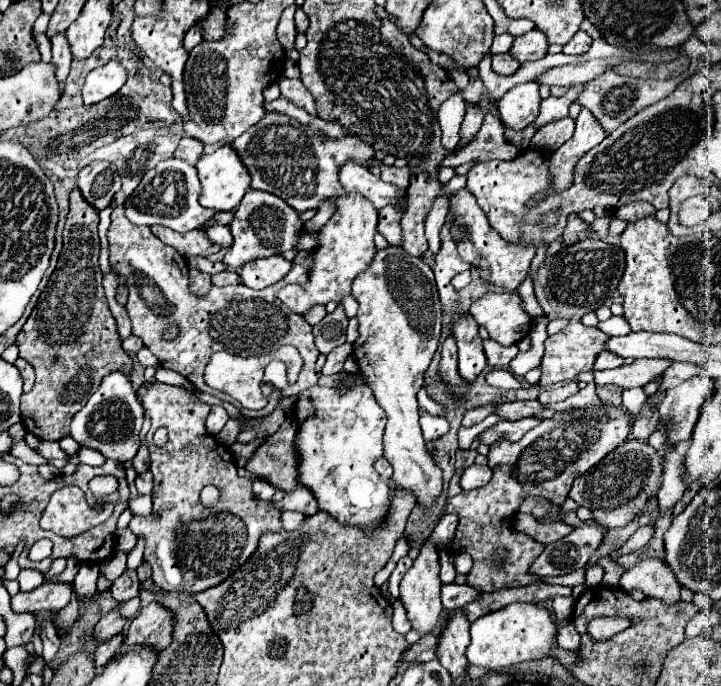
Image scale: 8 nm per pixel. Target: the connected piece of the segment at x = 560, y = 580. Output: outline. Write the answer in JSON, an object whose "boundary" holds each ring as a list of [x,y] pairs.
{"boundary":[[[571,572],[571,574],[567,574],[567,576],[557,576],[557,578],[551,578],[551,580],[547,580],[549,584],[561,584],[561,586],[571,586],[571,588],[575,588],[575,586],[581,586],[583,582],[585,582],[585,572]]]}

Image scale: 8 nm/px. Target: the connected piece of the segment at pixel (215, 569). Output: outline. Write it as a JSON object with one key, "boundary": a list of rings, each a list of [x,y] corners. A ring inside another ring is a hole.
{"boundary":[[[153,382],[151,388],[141,386],[141,404],[151,416],[151,430],[147,444],[151,452],[153,475],[153,512],[145,518],[133,516],[129,528],[135,536],[145,540],[145,562],[151,564],[153,582],[165,592],[195,594],[223,582],[259,542],[259,534],[267,530],[281,530],[279,510],[271,502],[257,500],[251,492],[251,480],[237,474],[235,456],[225,444],[205,430],[205,418],[211,410],[191,392]],[[157,428],[167,428],[165,446],[153,444]],[[205,486],[221,488],[221,502],[217,506],[203,506],[199,494]]]}

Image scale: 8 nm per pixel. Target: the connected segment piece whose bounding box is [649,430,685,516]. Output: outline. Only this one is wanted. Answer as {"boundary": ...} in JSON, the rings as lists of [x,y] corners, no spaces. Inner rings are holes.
{"boundary":[[[655,430],[649,438],[649,444],[653,448],[657,448],[663,456],[665,456],[665,466],[663,466],[663,484],[657,492],[657,500],[659,500],[659,516],[667,510],[671,510],[683,496],[685,486],[681,480],[683,474],[683,454],[679,454],[675,448],[669,448],[665,444],[667,440],[661,436],[659,430]]]}

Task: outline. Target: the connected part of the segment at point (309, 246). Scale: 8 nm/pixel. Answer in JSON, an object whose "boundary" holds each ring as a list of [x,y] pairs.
{"boundary":[[[312,232],[310,234],[304,233],[301,235],[295,249],[297,251],[309,252],[317,248],[317,244],[319,244],[319,235],[317,234],[317,232]]]}

